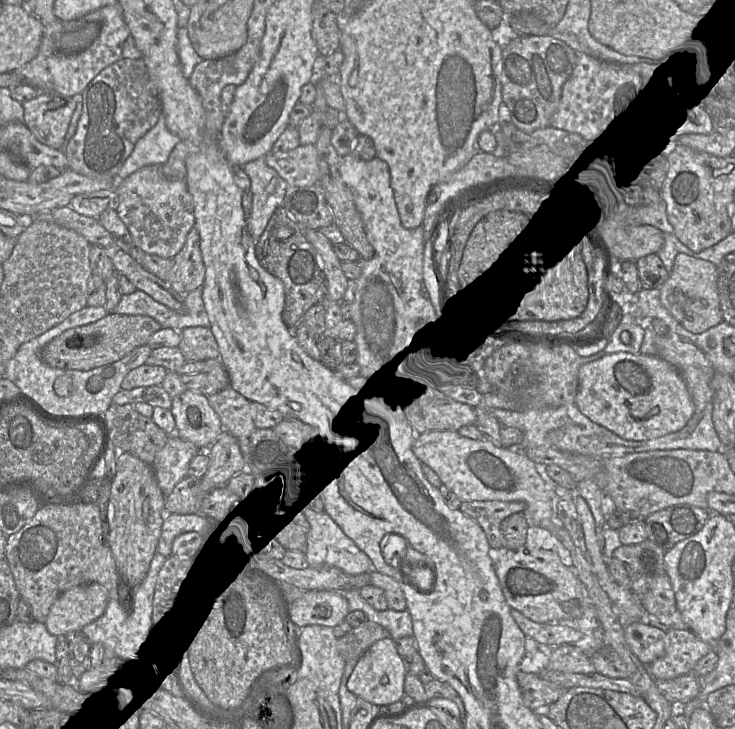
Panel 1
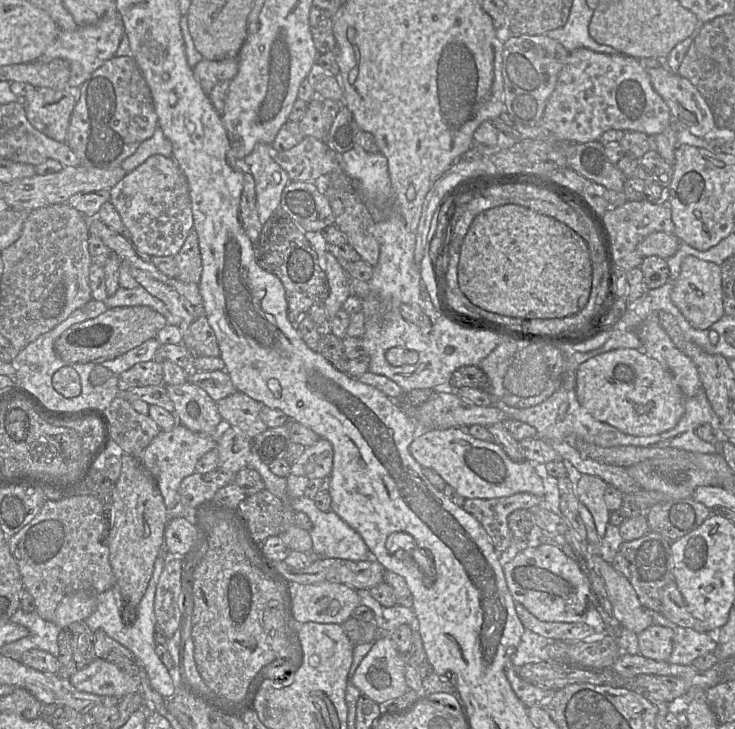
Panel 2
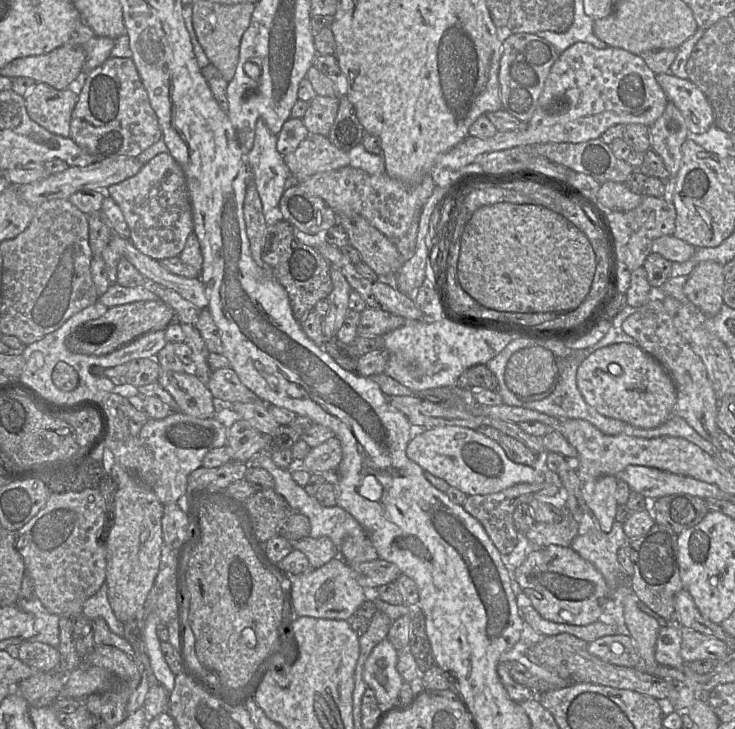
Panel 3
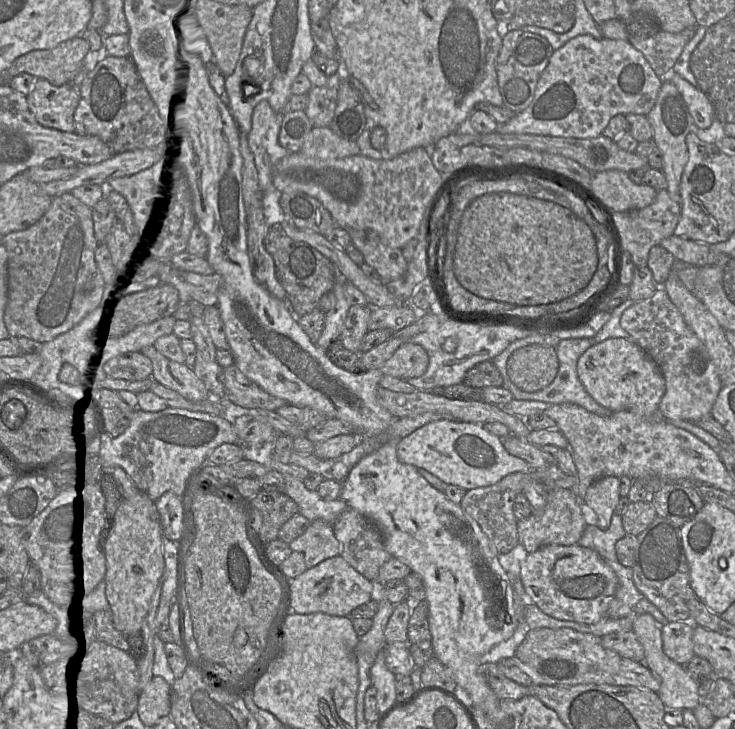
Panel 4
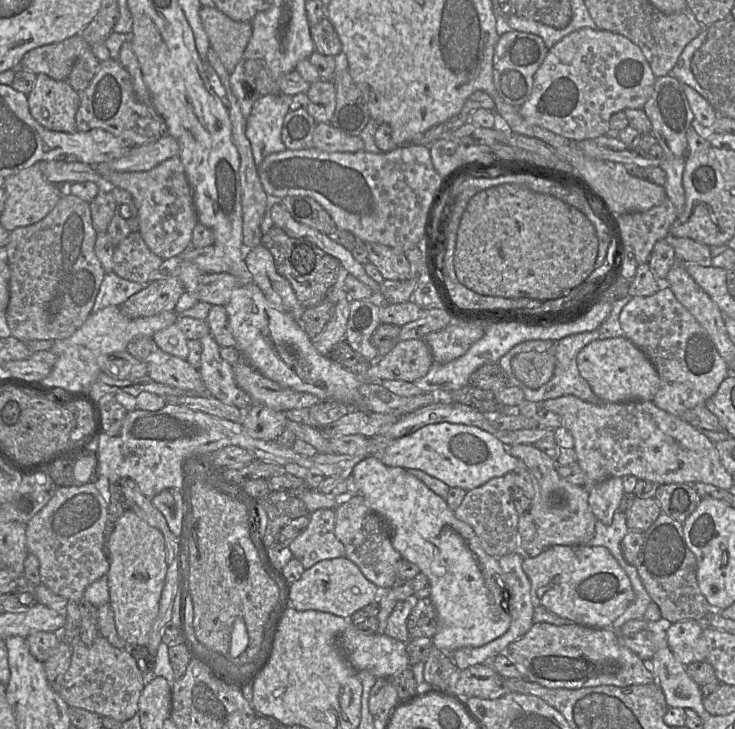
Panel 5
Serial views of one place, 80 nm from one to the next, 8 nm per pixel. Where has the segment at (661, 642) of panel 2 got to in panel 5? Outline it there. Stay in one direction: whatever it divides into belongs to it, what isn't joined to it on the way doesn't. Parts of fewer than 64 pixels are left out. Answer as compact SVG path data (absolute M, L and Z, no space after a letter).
M683 620L673 623L666 631L668 647L685 666L706 660L706 650L701 638L703 622Z

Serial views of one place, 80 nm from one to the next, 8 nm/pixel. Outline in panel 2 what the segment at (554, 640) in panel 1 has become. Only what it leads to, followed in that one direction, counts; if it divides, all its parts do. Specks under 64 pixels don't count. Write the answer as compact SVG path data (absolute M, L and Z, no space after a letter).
M515 603L515 610L525 629L548 639L594 642L605 637L598 636L592 627L584 623L541 621L520 603Z

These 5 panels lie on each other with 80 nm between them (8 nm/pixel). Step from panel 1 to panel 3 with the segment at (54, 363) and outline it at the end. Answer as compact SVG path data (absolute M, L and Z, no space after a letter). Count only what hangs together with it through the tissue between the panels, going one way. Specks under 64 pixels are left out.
M162 300L138 301L108 308L97 319L80 324L66 338L66 347L72 353L104 356L122 348L135 339L165 328L171 324L174 311Z

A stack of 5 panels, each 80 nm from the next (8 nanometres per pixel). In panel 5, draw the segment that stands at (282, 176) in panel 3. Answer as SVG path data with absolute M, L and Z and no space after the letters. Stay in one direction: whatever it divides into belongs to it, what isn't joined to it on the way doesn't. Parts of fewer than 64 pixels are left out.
M278 93L264 95L254 102L251 113L246 118L246 136L250 141L256 166L266 156L287 149L281 133L291 101L292 95Z

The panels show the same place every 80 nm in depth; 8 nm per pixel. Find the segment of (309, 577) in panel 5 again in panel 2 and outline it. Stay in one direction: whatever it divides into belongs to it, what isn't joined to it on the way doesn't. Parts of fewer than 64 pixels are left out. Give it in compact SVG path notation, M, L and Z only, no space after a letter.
M339 583L296 585L292 615L295 624L342 624L361 605L357 590Z

